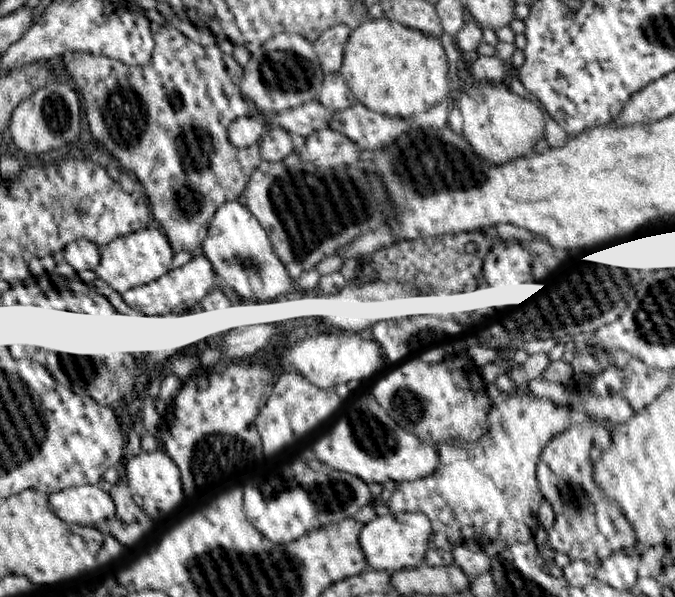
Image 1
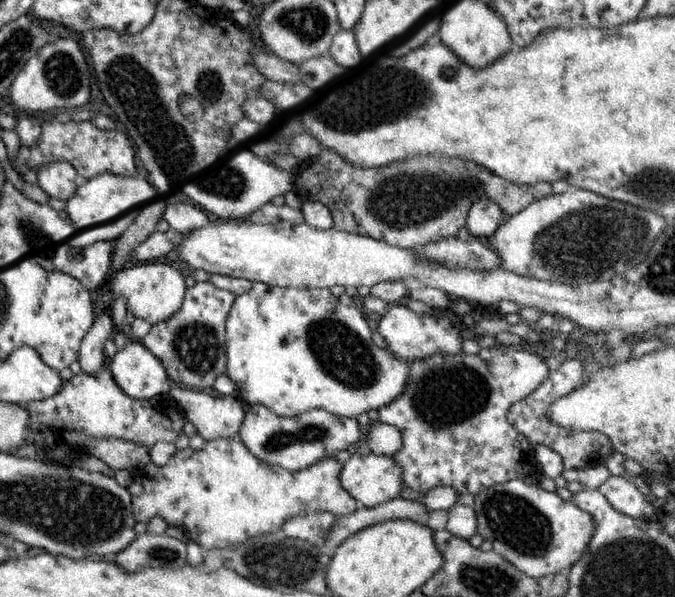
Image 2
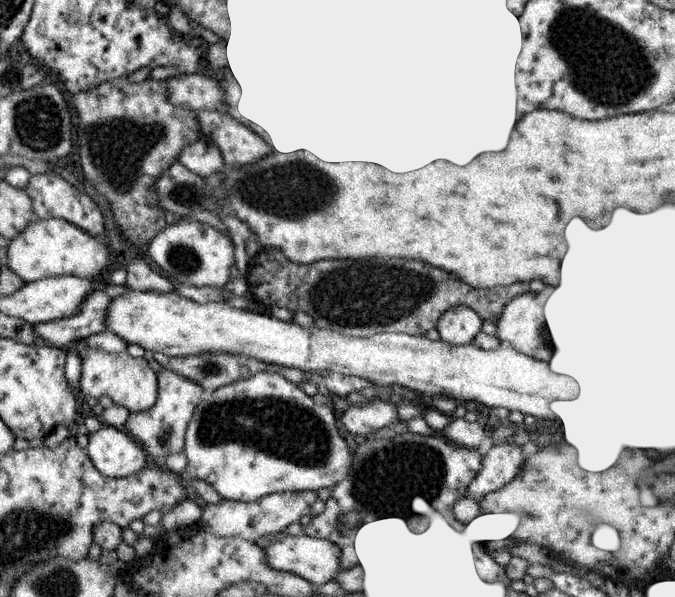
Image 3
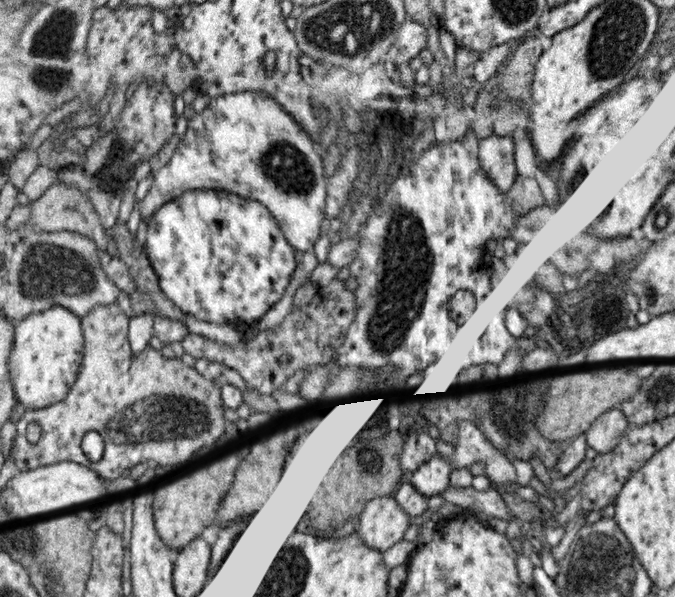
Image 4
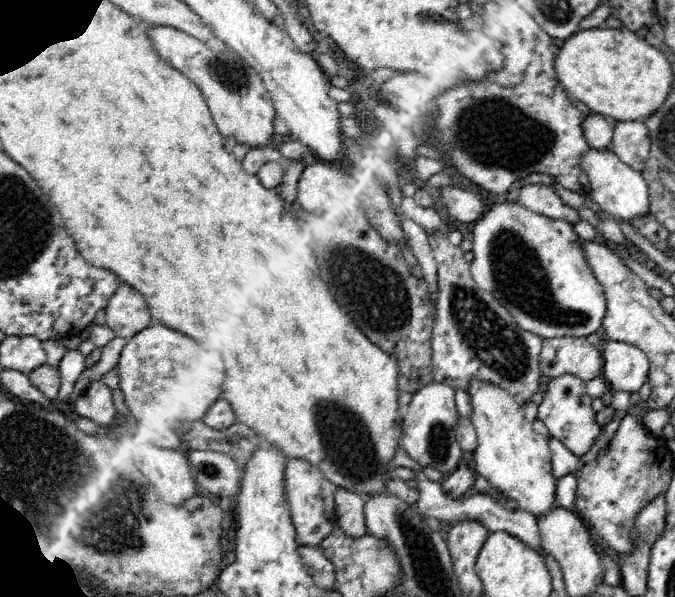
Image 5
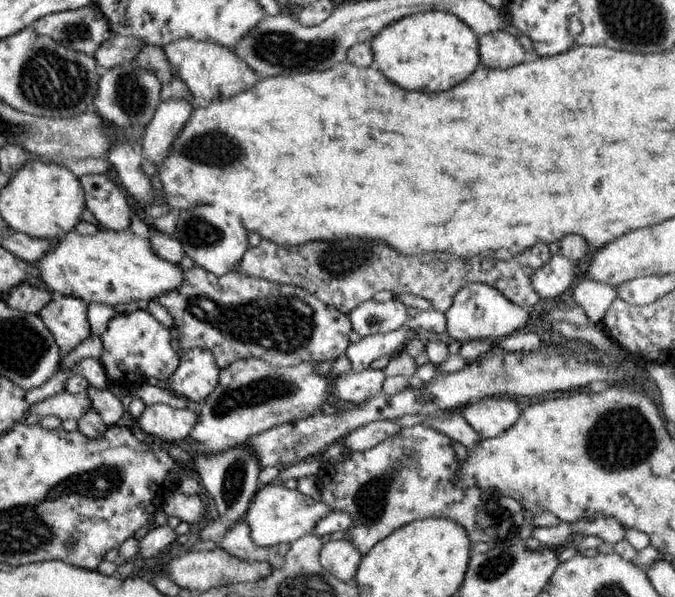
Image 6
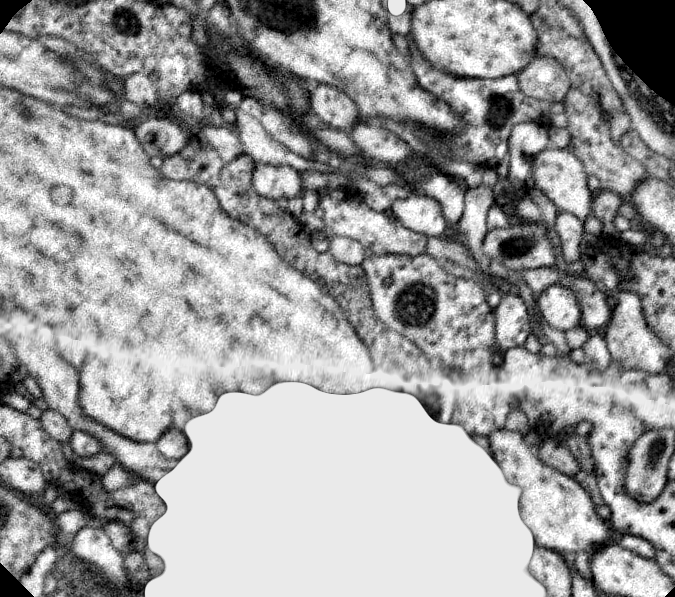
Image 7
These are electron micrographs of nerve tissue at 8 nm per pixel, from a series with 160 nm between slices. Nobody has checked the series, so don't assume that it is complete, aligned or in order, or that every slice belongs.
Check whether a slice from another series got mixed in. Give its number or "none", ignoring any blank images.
4

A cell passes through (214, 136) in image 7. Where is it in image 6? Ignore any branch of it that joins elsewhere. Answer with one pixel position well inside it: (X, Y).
(478, 312)

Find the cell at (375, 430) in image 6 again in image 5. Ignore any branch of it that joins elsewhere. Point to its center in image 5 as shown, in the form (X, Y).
(542, 199)

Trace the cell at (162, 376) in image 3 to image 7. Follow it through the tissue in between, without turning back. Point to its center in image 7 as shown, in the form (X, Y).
(513, 323)

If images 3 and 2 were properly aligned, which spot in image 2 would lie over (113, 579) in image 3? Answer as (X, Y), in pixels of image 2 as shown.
(152, 509)

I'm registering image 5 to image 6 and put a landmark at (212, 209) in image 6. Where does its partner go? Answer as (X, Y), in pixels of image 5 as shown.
(424, 444)

